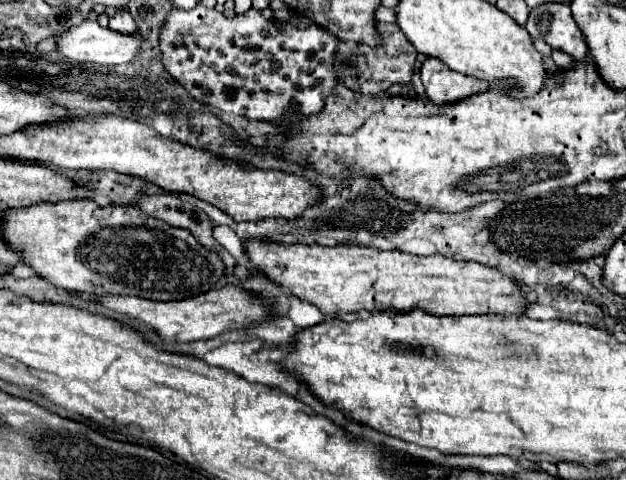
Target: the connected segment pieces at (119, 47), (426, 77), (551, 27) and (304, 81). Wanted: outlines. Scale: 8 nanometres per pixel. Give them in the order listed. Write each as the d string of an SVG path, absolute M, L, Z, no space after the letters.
M82 22L78 26L72 26L66 34L58 36L58 52L64 54L70 60L76 62L96 62L96 64L126 64L136 58L136 54L142 52L146 38L140 32L134 34L122 34L110 28L100 26L98 22Z
M426 58L426 62L420 66L420 76L426 88L426 96L438 106L486 92L490 88L486 80L454 72L438 58Z
M550 2L532 8L526 22L526 30L532 38L540 38L552 48L568 52L576 60L582 60L586 56L588 46L584 34L572 18L568 4Z
M198 4L192 10L172 8L160 34L162 64L198 102L210 104L226 114L242 114L250 120L276 122L288 118L292 102L300 104L302 114L316 114L324 106L326 96L334 94L336 74L332 70L332 54L338 38L320 26L298 30L290 22L266 20L258 10L226 18L216 8Z

